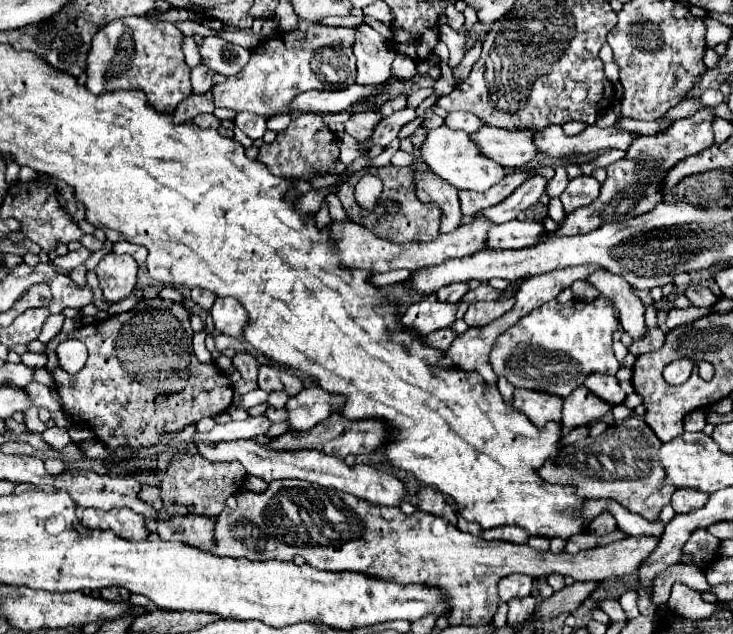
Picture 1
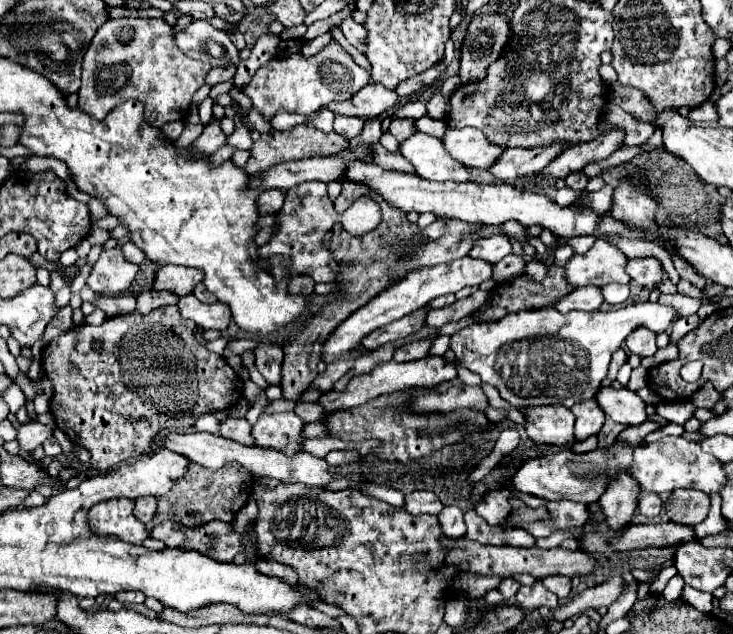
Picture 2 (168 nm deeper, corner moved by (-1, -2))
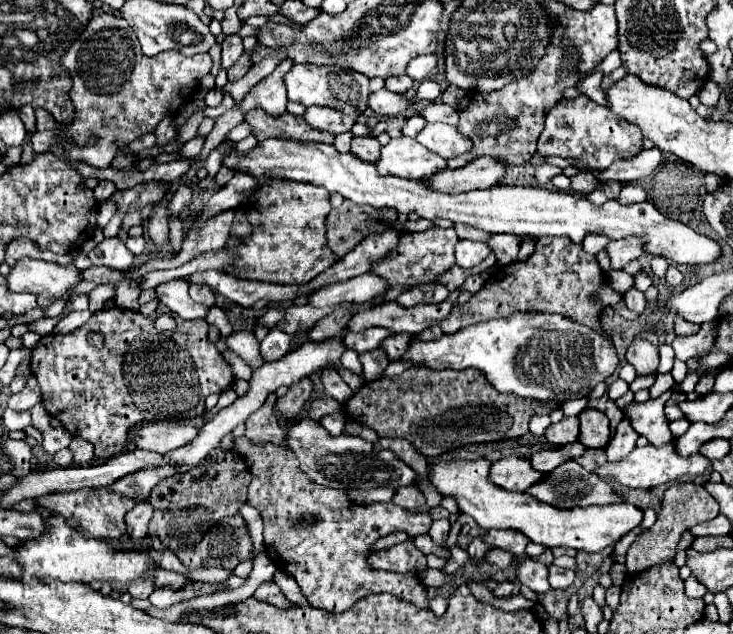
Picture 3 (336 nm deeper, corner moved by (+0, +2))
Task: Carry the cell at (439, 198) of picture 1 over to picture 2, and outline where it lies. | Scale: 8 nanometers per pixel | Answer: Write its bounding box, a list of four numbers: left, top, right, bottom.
[374,144,416,174]

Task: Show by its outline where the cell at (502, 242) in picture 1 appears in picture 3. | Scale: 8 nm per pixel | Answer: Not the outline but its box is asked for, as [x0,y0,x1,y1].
[455,240,491,268]

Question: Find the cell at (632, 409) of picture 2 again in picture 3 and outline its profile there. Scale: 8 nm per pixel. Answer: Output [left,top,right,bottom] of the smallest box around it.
[625,390,673,444]

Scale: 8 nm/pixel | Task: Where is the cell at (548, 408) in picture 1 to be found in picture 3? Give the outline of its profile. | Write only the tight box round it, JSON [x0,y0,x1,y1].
[547,418,579,446]

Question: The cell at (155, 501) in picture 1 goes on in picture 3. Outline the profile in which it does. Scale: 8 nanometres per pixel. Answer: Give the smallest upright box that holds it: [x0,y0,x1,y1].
[125,502,153,544]

